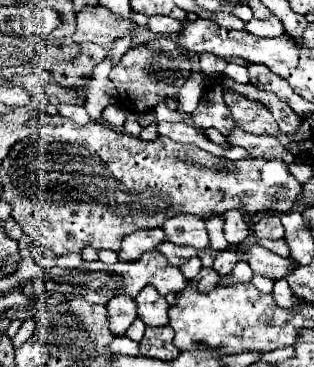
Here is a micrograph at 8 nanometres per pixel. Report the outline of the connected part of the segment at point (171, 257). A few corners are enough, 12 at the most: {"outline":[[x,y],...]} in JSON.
{"outline":[[172,242],[156,246],[168,262],[186,262],[198,250],[190,246],[176,246]]}

